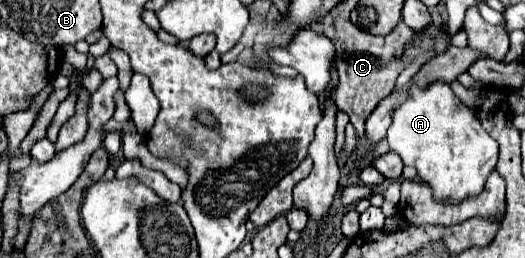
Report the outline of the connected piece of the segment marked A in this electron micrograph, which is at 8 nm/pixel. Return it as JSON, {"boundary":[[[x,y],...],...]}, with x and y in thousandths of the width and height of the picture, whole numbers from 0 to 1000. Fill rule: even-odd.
{"boundary":[[[846,318],[819,326],[808,349],[785,341],[781,380],[750,434],[735,535],[739,535],[743,581],[754,589],[773,643],[789,643],[796,659],[800,698],[823,729],[827,775],[842,791],[853,791],[853,783],[872,791],[884,767],[910,760],[922,736],[930,674],[941,659],[949,628],[949,550],[937,527],[930,527],[930,512],[907,465],[903,434],[888,419],[876,395],[876,380],[857,349],[857,333]]]}

